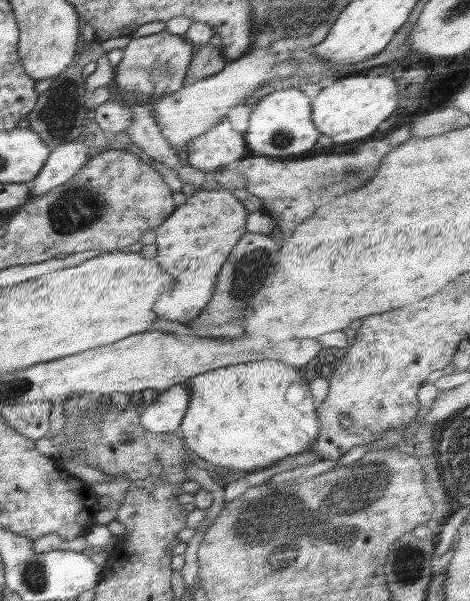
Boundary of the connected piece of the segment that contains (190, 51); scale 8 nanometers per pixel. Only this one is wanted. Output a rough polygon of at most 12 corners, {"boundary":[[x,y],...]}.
{"boundary":[[167,30],[130,37],[114,79],[123,95],[183,87],[198,46]]}

